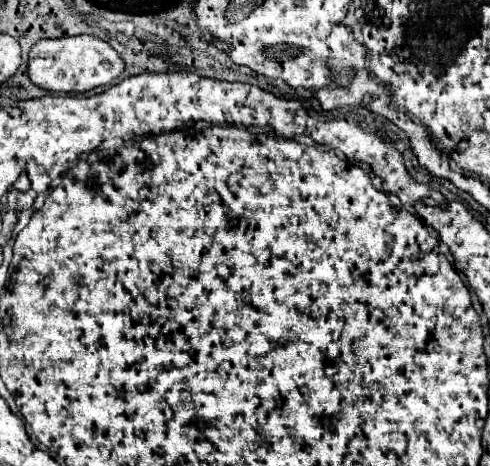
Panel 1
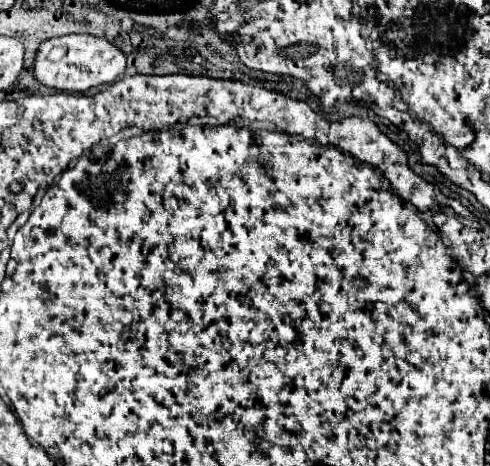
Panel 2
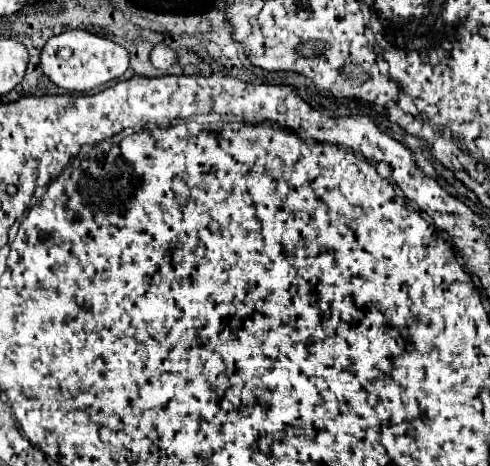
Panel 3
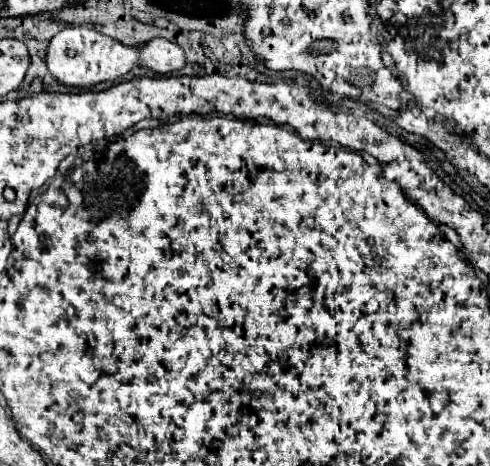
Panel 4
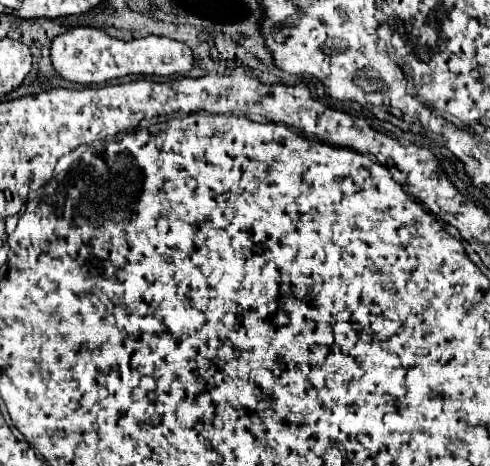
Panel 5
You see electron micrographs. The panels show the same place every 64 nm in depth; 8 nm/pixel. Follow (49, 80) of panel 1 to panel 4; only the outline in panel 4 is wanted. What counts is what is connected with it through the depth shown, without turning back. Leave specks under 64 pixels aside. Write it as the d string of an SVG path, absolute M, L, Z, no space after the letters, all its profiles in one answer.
M88 26L78 28L64 28L58 32L46 50L46 64L48 70L54 74L56 80L68 86L94 86L100 82L112 82L134 68L148 68L156 74L172 74L186 66L184 50L166 38L152 38L142 46L124 46L122 42L104 36Z

